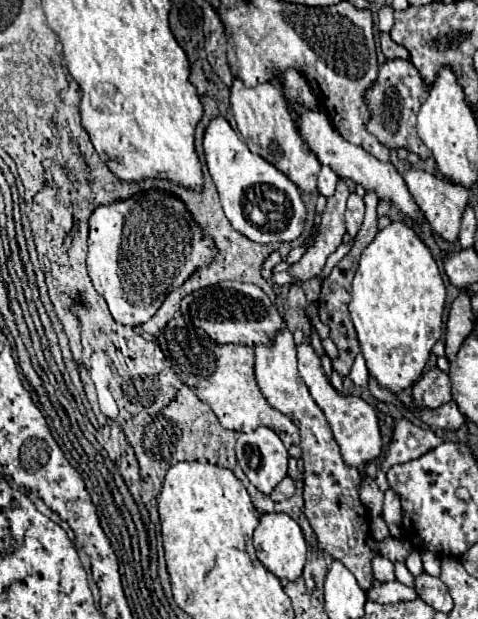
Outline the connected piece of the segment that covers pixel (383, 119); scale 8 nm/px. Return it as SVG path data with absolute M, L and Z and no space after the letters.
M400 58L386 60L384 64L378 66L378 78L374 86L370 86L370 90L366 90L364 94L366 104L370 106L370 118L366 120L366 130L374 134L390 150L406 148L408 152L418 154L422 160L430 158L432 152L424 146L424 142L416 134L416 114L422 102L426 102L426 94L428 86L422 82L412 62Z

